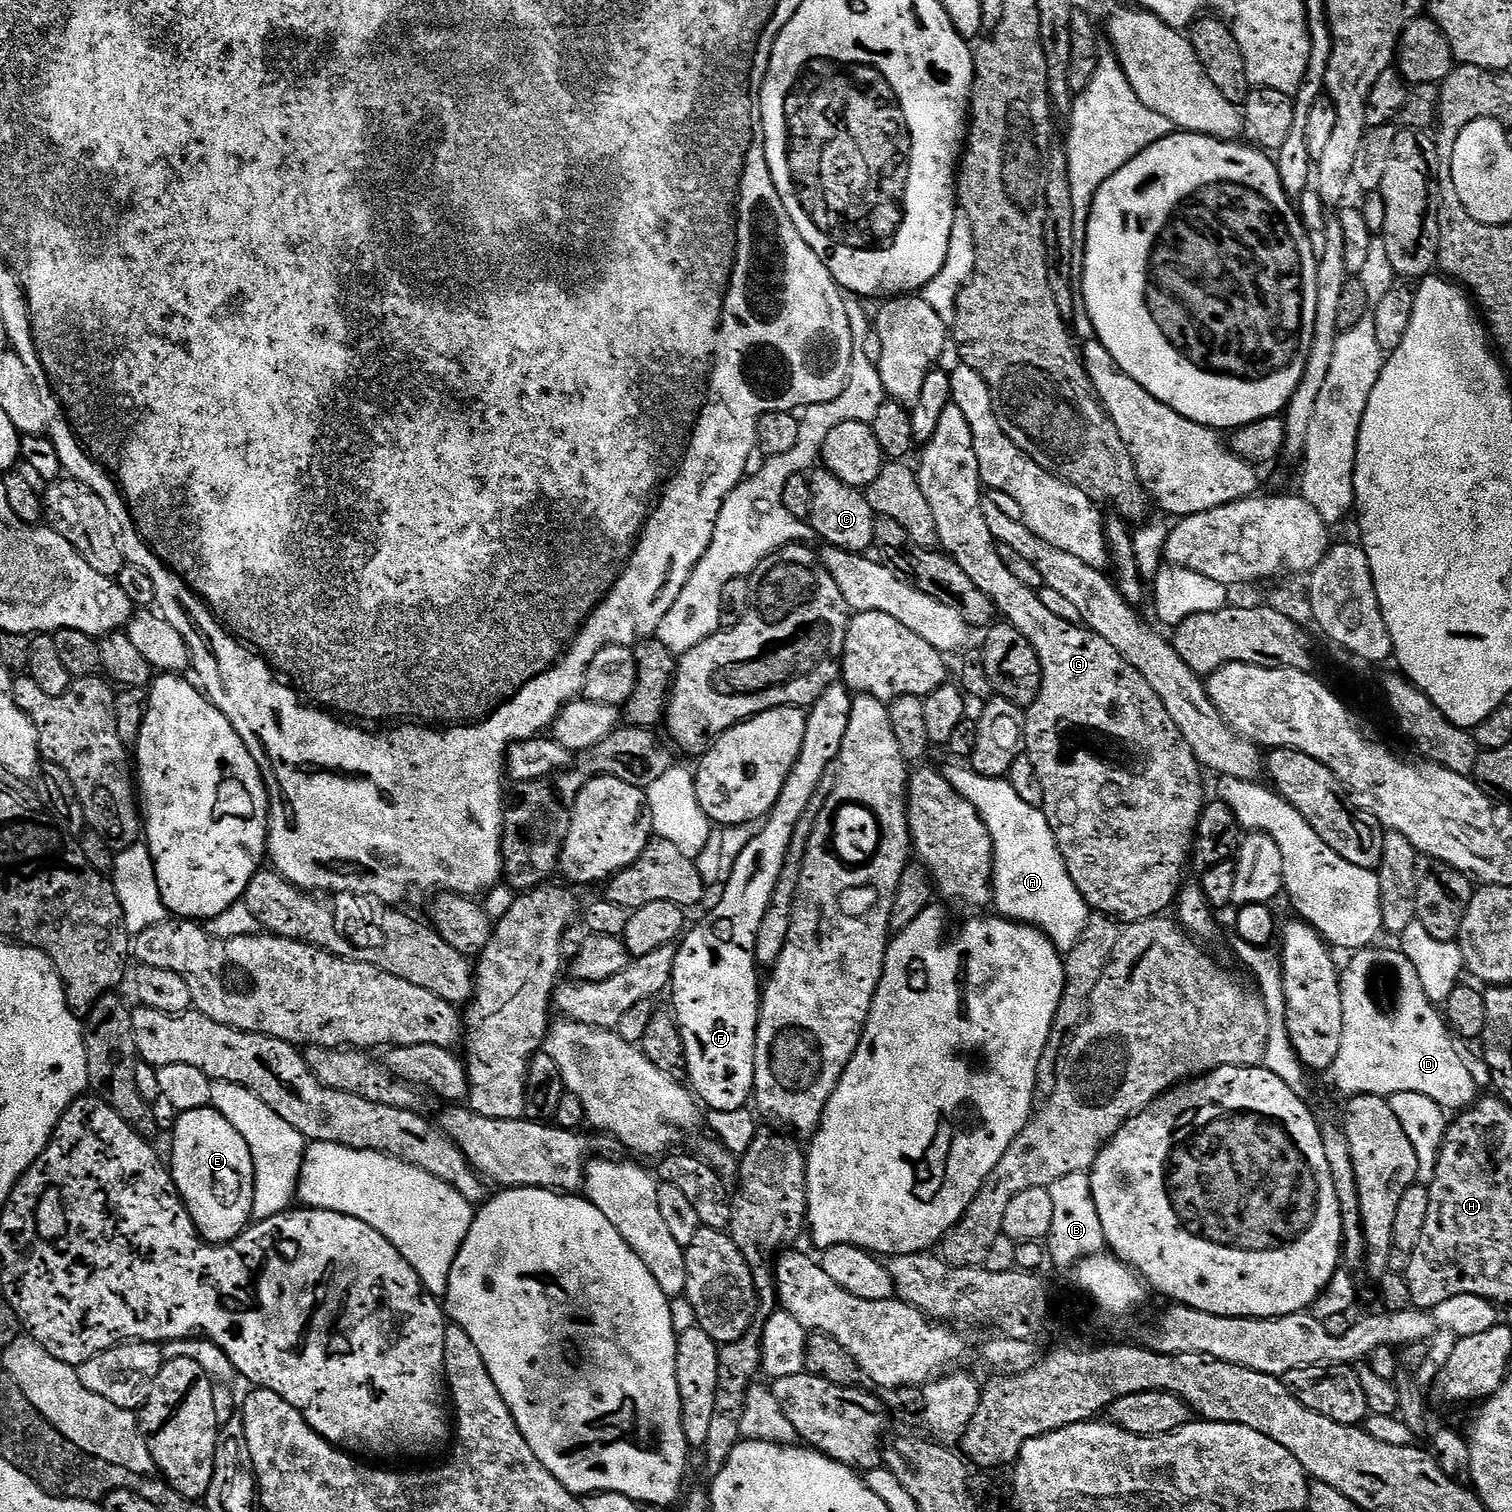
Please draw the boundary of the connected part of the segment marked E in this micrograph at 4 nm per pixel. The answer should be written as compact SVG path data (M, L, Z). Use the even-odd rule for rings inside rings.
M209 1106L181 1112L170 1133L170 1171L190 1218L209 1244L226 1244L236 1239L252 1220L254 1162L246 1138Z

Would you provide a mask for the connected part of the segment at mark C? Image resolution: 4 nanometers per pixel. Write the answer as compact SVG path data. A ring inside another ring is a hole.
M820 466L811 473L812 481L812 514L810 528L825 541L825 545L841 548L857 554L867 553L876 543L874 526L878 519L873 512L867 495L859 488L846 486L846 482L838 479L833 472Z

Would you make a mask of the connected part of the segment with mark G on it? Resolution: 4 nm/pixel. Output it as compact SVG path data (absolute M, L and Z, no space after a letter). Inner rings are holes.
M950 403L946 406L946 410L942 410L942 418L938 421L938 430L934 430L934 438L930 438L927 444L919 449L919 452L920 464L918 463L916 468L916 477L922 486L922 494L926 494L926 502L930 502L934 523L938 526L939 547L947 552L954 562L958 562L958 566L962 566L966 578L970 578L970 582L974 582L974 586L978 586L978 590L982 590L982 594L986 594L986 598L994 602L997 613L1007 623L1013 624L1018 634L1023 634L1026 642L1030 642L1030 646L1034 646L1038 654L1038 662L1042 666L1042 686L1038 698L1026 709L1023 751L1030 758L1030 762L1034 762L1034 770L1038 770L1038 782L1042 782L1042 794L1044 795L1042 811L1050 822L1050 826L1056 830L1056 841L1060 847L1060 853L1066 862L1066 870L1070 870L1070 878L1074 878L1074 886L1078 886L1078 894L1082 894L1082 898L1088 903L1093 913L1111 916L1125 925L1136 924L1140 920L1150 920L1167 913L1164 911L1167 908L1169 911L1175 905L1180 889L1186 883L1184 871L1188 868L1188 859L1191 861L1194 856L1196 827L1206 803L1203 776L1205 773L1202 771L1198 758L1195 757L1194 750L1190 748L1190 743L1174 724L1173 718L1170 718L1170 714L1166 712L1161 698L1158 698L1158 694L1150 688L1150 683L1146 682L1142 674L1130 666L1129 662L1126 662L1123 656L1118 654L1109 642L1106 642L1106 639L1099 637L1088 627L1066 622L1052 611L1046 610L1045 606L1042 606L1037 589L1022 586L1022 582L1018 582L1018 578L1014 578L1014 574L1006 570L1006 562L1002 562L996 539L990 534L986 526L986 518L980 509L982 481L978 454L974 454L974 434L970 434L970 422L966 422L966 414L962 414L962 410L958 410L956 404Z

